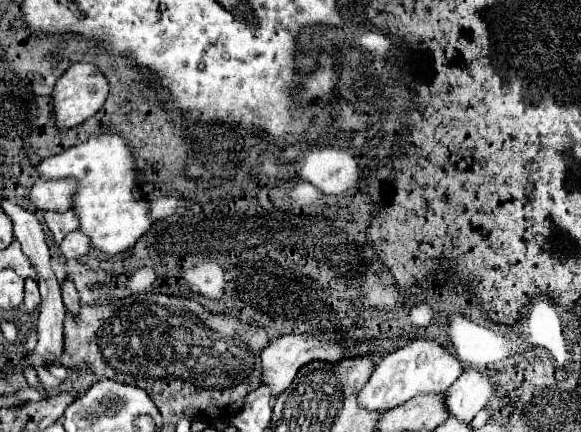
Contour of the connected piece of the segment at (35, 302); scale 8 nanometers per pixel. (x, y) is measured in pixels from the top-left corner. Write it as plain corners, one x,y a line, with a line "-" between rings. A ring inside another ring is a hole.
25,279
25,309
27,311
33,311
37,309
41,303
41,295
39,295
39,287
37,287
37,281
35,279

